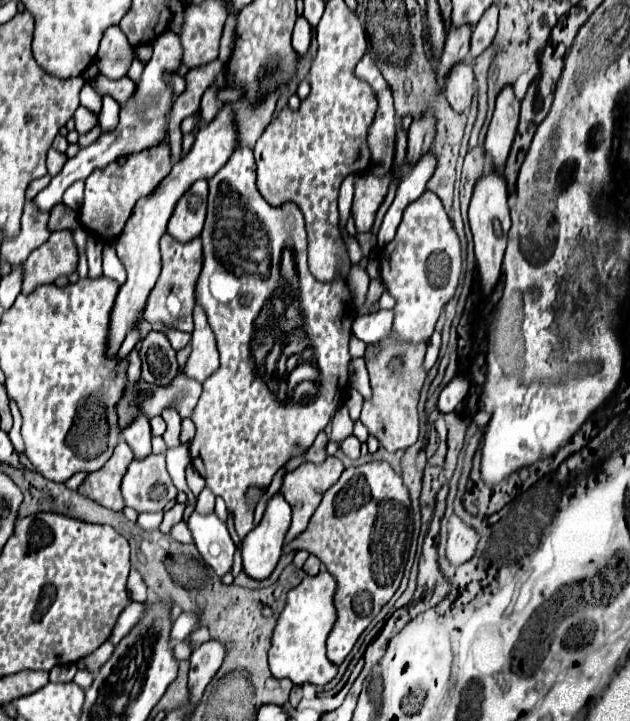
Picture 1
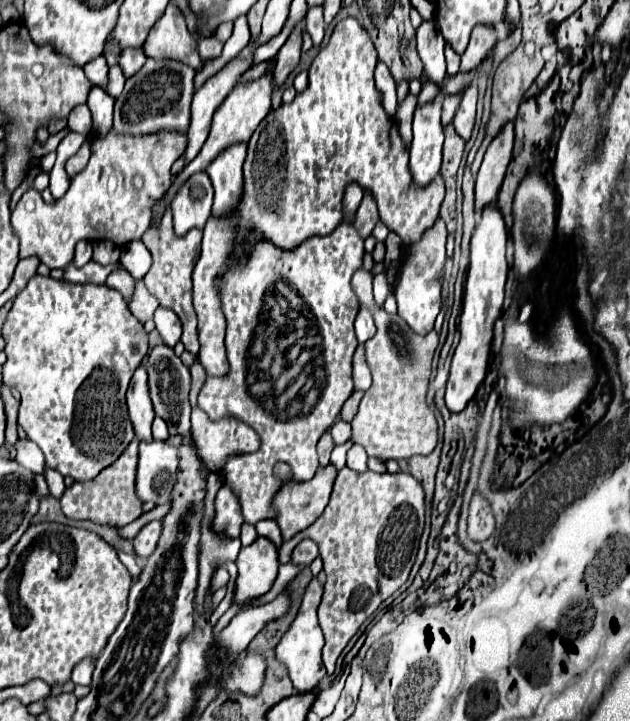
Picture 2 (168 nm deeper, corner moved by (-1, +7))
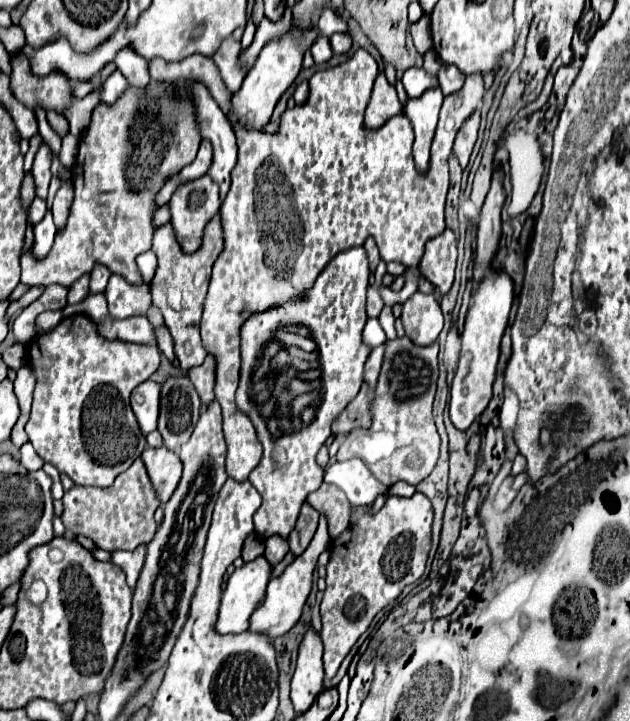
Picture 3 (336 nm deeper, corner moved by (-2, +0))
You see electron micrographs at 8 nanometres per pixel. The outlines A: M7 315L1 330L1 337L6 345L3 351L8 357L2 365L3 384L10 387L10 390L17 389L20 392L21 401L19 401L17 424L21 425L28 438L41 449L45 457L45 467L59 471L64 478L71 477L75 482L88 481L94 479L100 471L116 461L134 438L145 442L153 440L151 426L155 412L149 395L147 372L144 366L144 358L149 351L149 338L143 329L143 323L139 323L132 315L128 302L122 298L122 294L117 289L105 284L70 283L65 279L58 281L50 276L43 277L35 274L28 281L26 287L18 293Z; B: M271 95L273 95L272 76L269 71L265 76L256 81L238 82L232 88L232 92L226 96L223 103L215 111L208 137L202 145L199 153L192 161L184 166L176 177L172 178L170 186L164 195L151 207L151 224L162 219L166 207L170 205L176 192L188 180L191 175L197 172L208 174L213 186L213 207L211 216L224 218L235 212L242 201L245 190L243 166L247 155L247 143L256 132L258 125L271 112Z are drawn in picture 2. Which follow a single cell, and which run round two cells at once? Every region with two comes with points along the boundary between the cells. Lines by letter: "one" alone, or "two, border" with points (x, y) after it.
A: two, border (143, 364), (141, 363), (133, 371), (124, 395), (129, 421), (135, 437)
B: two, border (246, 144), (238, 142), (228, 146), (205, 169), (205, 172)

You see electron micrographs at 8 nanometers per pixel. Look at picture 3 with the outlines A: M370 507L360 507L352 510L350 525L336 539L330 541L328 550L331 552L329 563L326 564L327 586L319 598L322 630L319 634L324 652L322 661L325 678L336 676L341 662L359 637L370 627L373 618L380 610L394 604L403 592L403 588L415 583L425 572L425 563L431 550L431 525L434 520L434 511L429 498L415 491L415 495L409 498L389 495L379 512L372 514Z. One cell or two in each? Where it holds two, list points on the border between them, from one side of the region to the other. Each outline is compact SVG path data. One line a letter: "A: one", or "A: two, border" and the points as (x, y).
A: one

